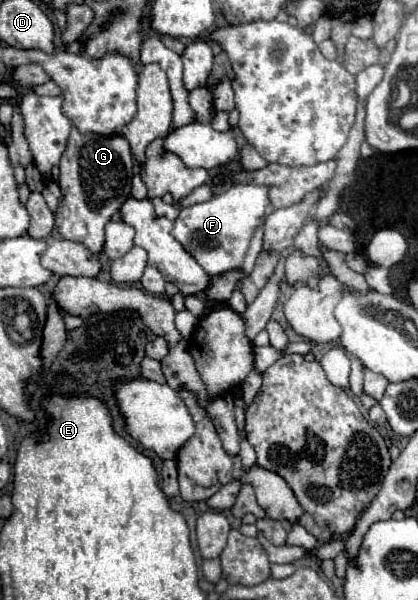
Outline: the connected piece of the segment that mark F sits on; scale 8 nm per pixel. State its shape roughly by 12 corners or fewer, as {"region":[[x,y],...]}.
{"region":[[233,184],[189,208],[173,236],[211,274],[239,268],[269,206]]}

